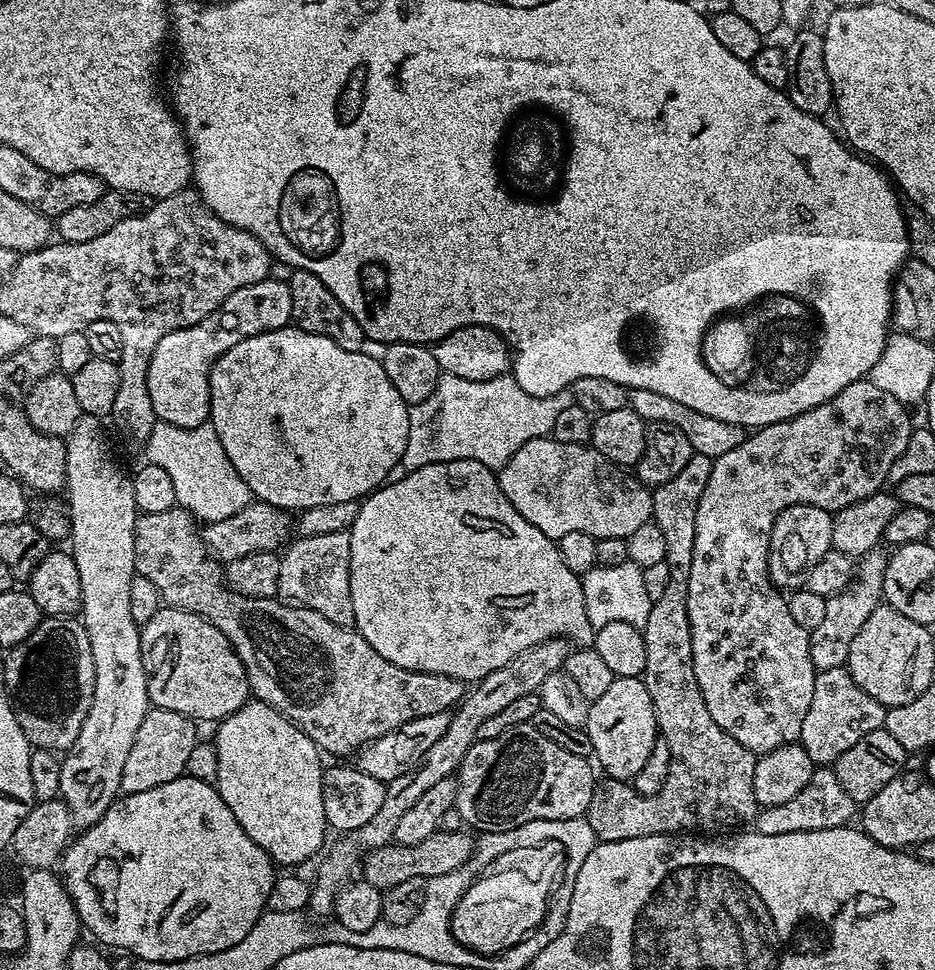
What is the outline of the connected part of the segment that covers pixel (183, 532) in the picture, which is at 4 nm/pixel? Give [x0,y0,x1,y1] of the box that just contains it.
[134,506,466,758]

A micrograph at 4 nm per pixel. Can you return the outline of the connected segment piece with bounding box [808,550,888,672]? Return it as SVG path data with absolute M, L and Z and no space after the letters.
M877 550L859 557L854 568L852 583L841 592L827 597L826 618L822 618L822 623L808 633L810 658L817 672L843 668L847 665L850 646L854 643L854 634L862 630L862 625L866 622L866 618L870 618L872 611L880 607L884 591L884 575L888 565L888 556L882 553L883 551Z

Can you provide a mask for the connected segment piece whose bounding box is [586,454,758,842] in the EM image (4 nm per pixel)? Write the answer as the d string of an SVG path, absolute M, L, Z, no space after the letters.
M693 455L690 462L686 462L686 466L682 466L682 470L678 470L678 474L674 474L674 478L670 478L670 482L662 482L652 488L652 519L651 523L657 524L662 530L662 538L666 541L666 566L670 566L670 582L666 586L666 591L662 594L662 598L653 600L652 609L650 610L650 618L646 618L642 633L646 648L646 666L642 675L646 690L650 690L650 702L654 702L654 714L656 715L656 727L661 739L664 739L670 748L672 761L670 762L668 777L659 793L655 796L641 796L630 794L630 796L616 796L617 781L607 778L601 779L597 783L596 788L592 792L590 798L590 806L586 813L586 819L590 830L594 830L597 841L600 842L622 842L630 838L646 838L647 836L667 836L669 834L712 834L715 828L736 828L739 824L751 825L756 819L758 805L754 798L754 766L758 759L757 753L746 750L746 746L742 746L742 742L738 742L734 738L730 738L730 734L726 734L722 730L722 726L718 726L718 722L714 722L714 718L710 718L710 710L706 710L706 698L702 698L702 690L698 690L698 678L694 678L694 646L690 642L690 618L688 617L688 607L686 606L686 594L688 593L688 583L690 582L690 562L694 562L694 526L698 518L698 502L702 502L702 494L706 491L706 482L710 482L710 470L712 469L713 457Z

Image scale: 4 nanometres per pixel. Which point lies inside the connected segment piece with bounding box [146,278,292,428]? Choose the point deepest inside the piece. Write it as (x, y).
(179, 377)

